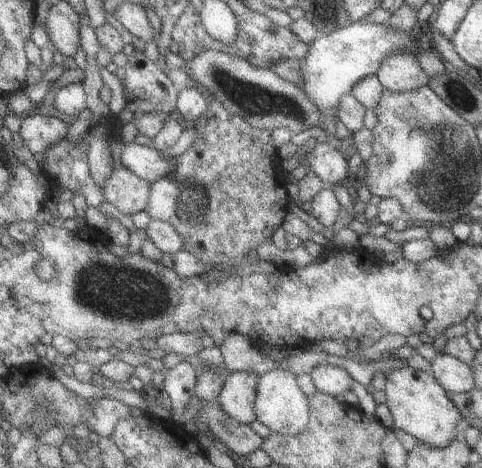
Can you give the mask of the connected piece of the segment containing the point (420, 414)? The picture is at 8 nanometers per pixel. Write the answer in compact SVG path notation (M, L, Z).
M410 366L391 370L385 384L386 404L392 414L395 428L415 436L419 443L432 447L444 447L454 441L457 435L455 426L464 418L460 410L449 400L446 390L441 388L437 379L425 371Z

